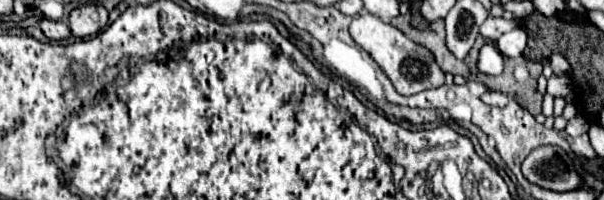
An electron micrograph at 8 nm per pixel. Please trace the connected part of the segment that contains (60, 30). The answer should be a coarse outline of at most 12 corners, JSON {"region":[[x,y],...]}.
{"region":[[42,20],[40,28],[48,40],[72,36],[64,22]]}

